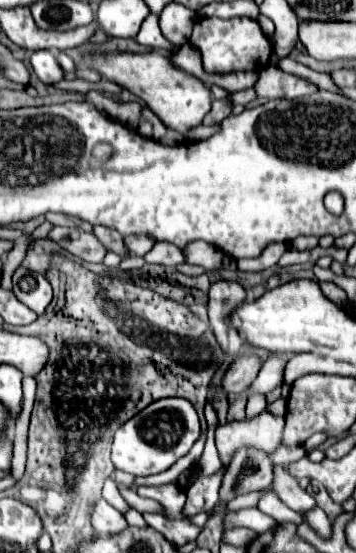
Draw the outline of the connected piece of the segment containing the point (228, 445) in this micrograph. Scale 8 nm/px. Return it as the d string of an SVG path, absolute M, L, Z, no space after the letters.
M269 412L259 414L257 418L247 418L241 422L229 422L225 426L217 426L215 442L223 464L229 464L233 452L241 446L253 446L267 452L275 452L283 446L283 416L273 416Z

